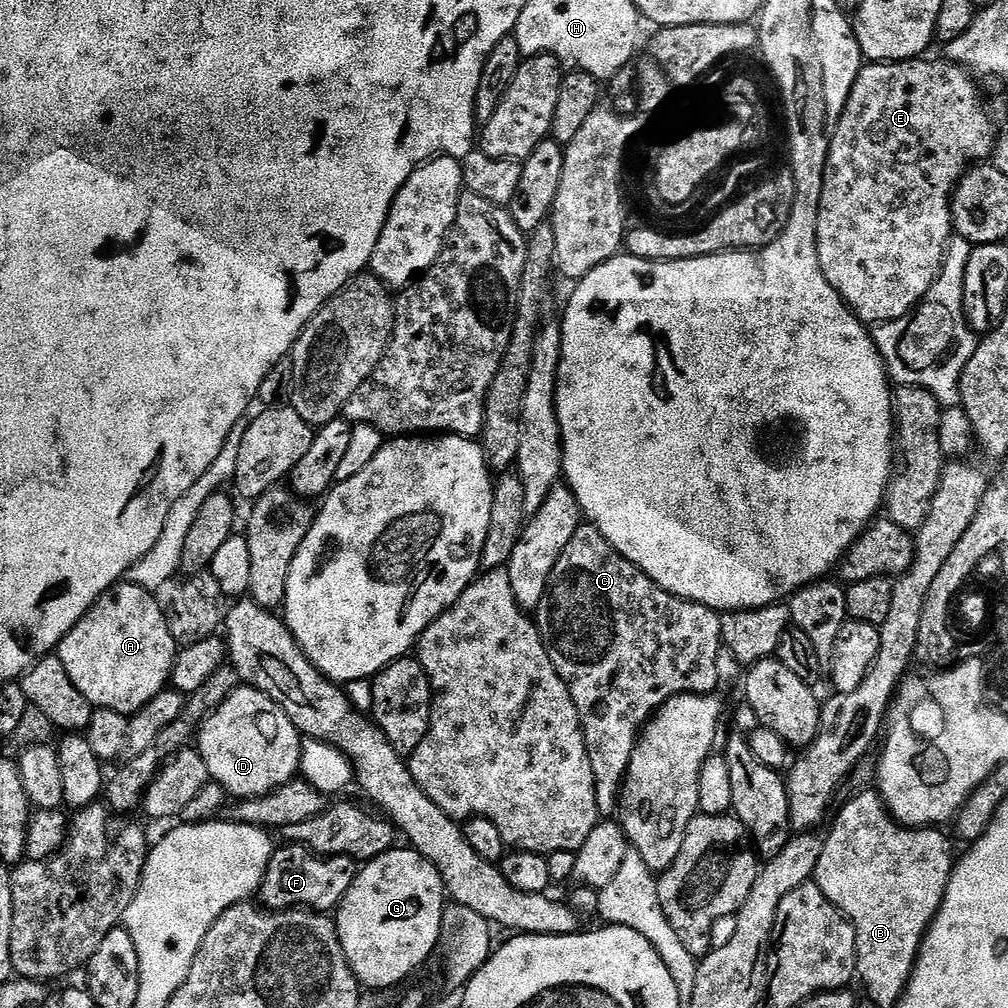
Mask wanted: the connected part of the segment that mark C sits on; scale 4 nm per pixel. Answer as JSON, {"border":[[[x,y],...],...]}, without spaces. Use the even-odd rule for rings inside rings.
{"border":[[[581,526],[574,534],[574,538],[570,538],[566,550],[562,550],[562,554],[558,558],[558,566],[554,566],[554,570],[550,574],[546,594],[542,598],[539,608],[535,609],[534,623],[540,629],[540,637],[544,639],[544,645],[548,647],[550,662],[554,662],[558,674],[566,682],[574,706],[580,715],[580,724],[584,728],[584,741],[588,747],[590,766],[594,770],[594,778],[596,779],[596,801],[601,817],[612,818],[617,815],[624,776],[628,772],[628,763],[636,745],[636,737],[640,735],[644,725],[651,720],[652,715],[667,700],[675,696],[702,696],[717,691],[716,683],[720,680],[720,668],[716,663],[720,660],[720,652],[722,653],[720,618],[721,613],[714,608],[707,608],[705,604],[696,604],[693,600],[681,600],[679,596],[671,596],[669,592],[659,588],[643,570],[630,563],[625,556],[620,556],[615,552],[608,539],[596,528]]]}

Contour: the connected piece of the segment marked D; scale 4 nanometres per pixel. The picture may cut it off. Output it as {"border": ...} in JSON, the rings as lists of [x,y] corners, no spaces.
{"border":[[[241,686],[210,713],[208,719],[198,729],[198,751],[206,762],[209,777],[224,789],[229,797],[240,800],[253,800],[256,796],[265,796],[289,784],[300,772],[300,754],[302,751],[302,733],[293,726],[286,713],[280,711],[265,692],[256,688]]]}

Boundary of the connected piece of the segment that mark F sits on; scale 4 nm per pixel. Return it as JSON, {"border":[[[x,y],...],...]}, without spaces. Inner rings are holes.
{"border":[[[295,842],[285,845],[285,848],[277,847],[273,851],[272,862],[260,883],[259,903],[268,910],[311,910],[321,914],[339,908],[340,900],[356,877],[357,861],[348,856],[321,858]]]}

